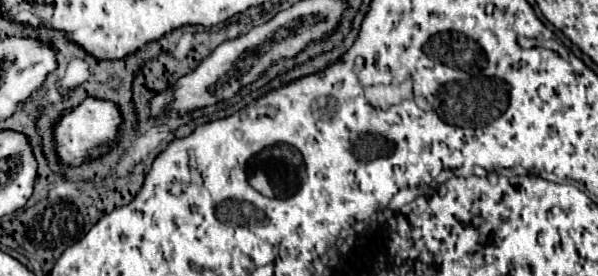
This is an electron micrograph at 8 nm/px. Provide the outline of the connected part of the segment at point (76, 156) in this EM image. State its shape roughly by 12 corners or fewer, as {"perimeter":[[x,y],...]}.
{"perimeter":[[83,100],[55,130],[61,160],[79,166],[113,144],[119,106]]}

